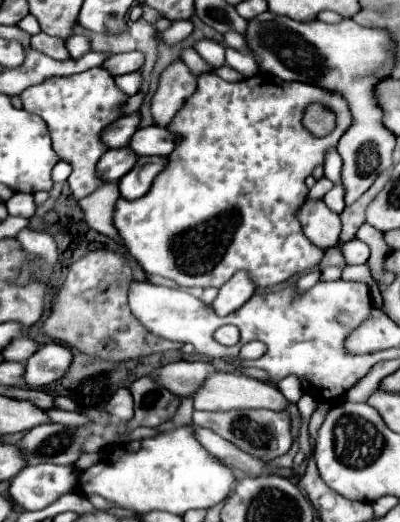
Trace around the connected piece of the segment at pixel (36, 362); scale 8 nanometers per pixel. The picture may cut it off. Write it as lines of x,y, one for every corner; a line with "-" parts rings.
60,343
42,345
28,361
26,361
26,383
30,387
44,387
52,381
58,381
66,375
72,363
72,349

